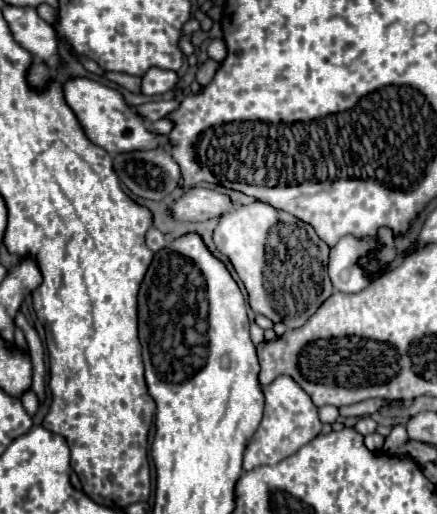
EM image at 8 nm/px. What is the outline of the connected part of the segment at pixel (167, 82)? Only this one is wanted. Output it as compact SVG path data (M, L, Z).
M152 68L144 78L142 78L142 94L154 96L154 94L166 94L178 84L178 74L170 70L158 70Z

